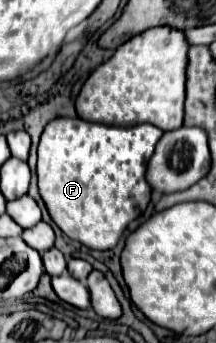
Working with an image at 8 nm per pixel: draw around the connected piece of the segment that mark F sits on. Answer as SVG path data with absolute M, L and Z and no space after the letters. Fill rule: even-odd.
M61 117L47 123L39 141L37 177L39 193L47 205L47 211L55 225L71 239L87 245L89 249L105 251L113 249L127 225L137 219L151 201L151 185L145 179L147 163L153 155L155 143L161 139L163 131L155 125L141 123L131 127L113 127L103 123L89 123L79 117Z

